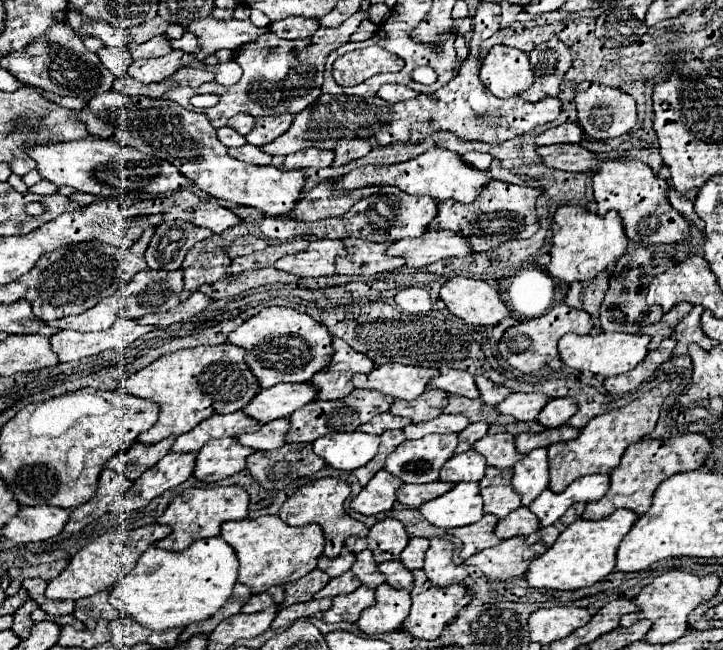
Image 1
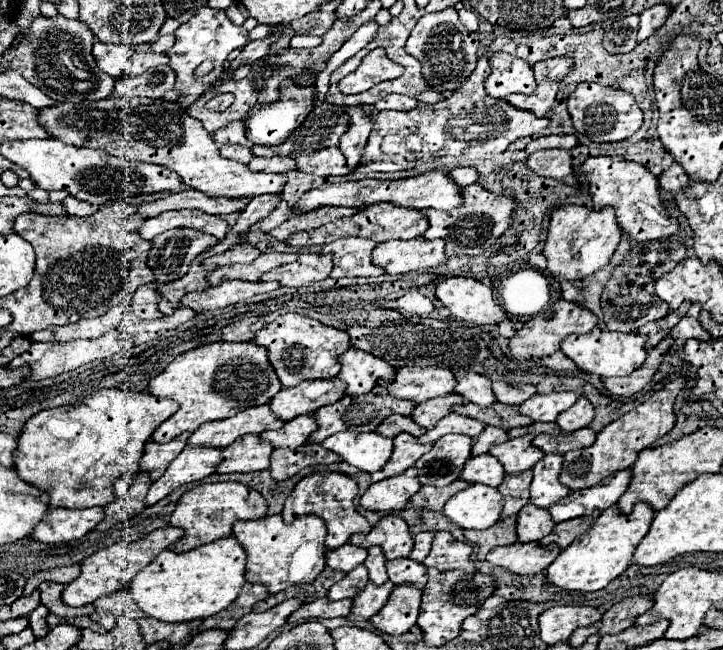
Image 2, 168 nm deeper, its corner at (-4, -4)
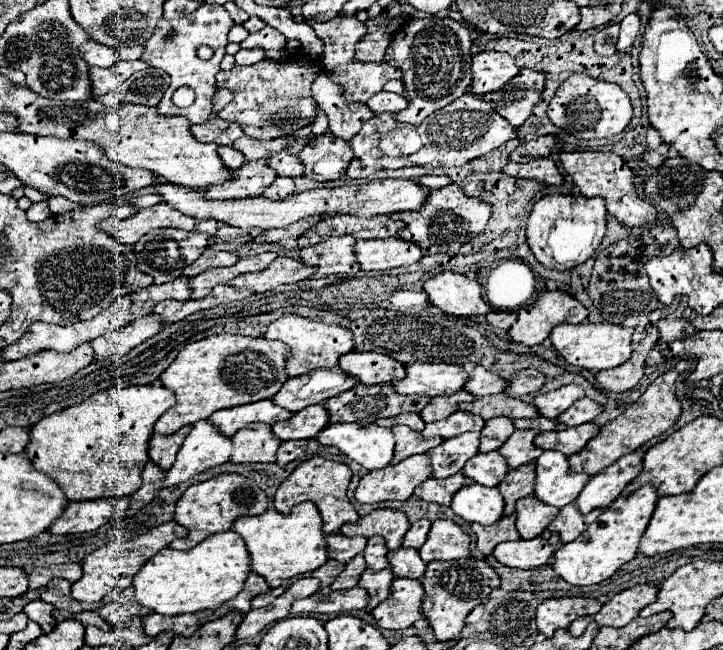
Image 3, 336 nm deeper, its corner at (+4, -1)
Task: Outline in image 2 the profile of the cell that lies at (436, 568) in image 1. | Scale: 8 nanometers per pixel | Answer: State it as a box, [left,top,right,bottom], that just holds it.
[424,532,474,572]

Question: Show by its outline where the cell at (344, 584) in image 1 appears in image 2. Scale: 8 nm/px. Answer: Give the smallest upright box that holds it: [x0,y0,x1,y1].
[328,564,368,600]

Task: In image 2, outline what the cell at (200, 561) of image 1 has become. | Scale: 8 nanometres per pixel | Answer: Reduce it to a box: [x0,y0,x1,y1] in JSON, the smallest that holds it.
[130,536,246,622]

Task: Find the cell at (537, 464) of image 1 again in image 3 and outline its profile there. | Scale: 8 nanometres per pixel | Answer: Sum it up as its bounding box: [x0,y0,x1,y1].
[534,451,590,509]

